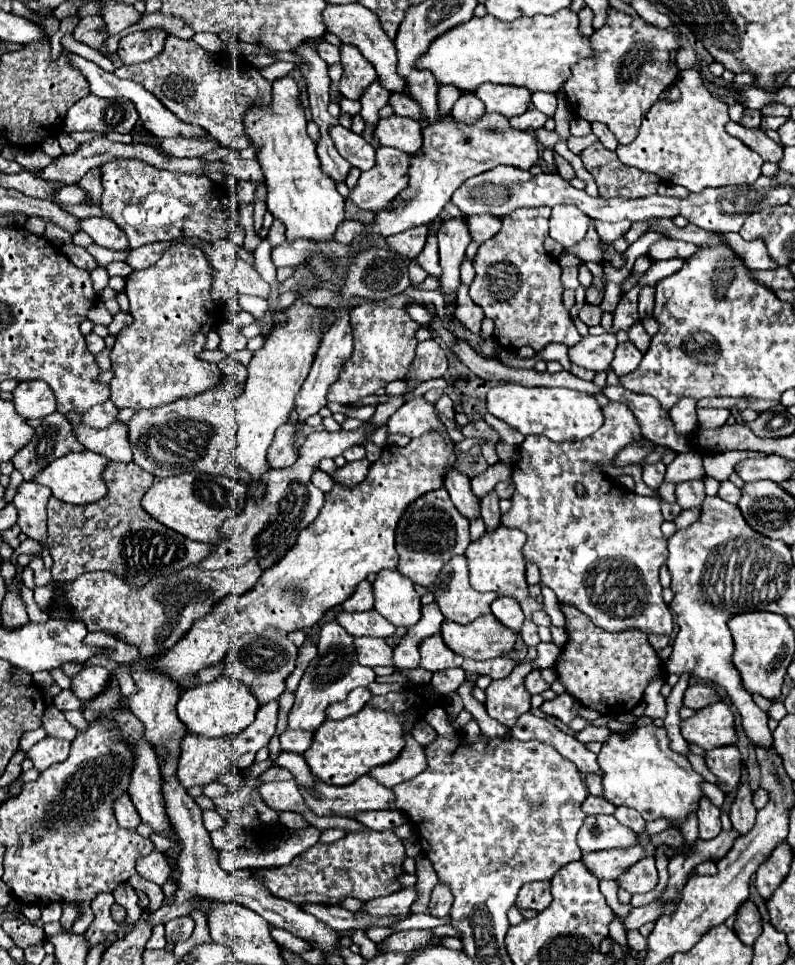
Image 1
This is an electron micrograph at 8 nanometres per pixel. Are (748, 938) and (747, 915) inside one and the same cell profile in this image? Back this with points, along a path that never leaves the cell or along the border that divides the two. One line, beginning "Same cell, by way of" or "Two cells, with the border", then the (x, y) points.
Same cell, by way of (741, 924)

